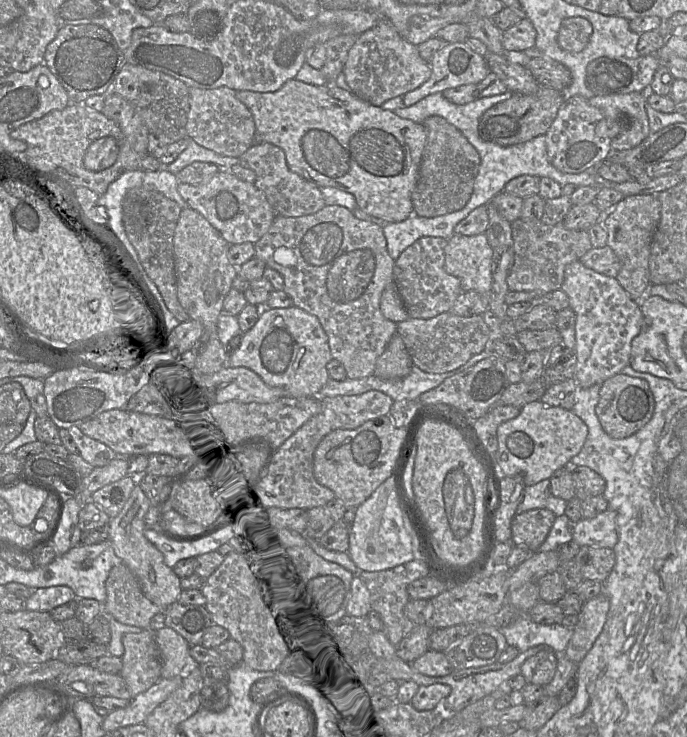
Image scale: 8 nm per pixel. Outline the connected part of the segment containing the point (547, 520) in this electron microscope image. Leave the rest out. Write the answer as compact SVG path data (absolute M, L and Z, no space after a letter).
M534 508L516 514L511 522L511 540L514 546L539 550L553 526L556 516L546 508Z

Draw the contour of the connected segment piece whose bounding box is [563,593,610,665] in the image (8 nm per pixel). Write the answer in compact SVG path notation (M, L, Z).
M605 594L585 601L563 655L579 665L602 632L609 609L610 601Z

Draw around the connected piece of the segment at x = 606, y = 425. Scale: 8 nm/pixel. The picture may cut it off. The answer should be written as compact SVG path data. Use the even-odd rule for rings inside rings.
M620 373L600 385L595 410L602 429L612 438L624 439L636 433L651 419L654 398L645 380Z

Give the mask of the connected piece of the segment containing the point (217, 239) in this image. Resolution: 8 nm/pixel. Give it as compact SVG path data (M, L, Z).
M187 207L181 209L173 246L178 298L189 318L200 322L206 334L216 334L224 299L239 270L228 259L230 244L199 212Z

